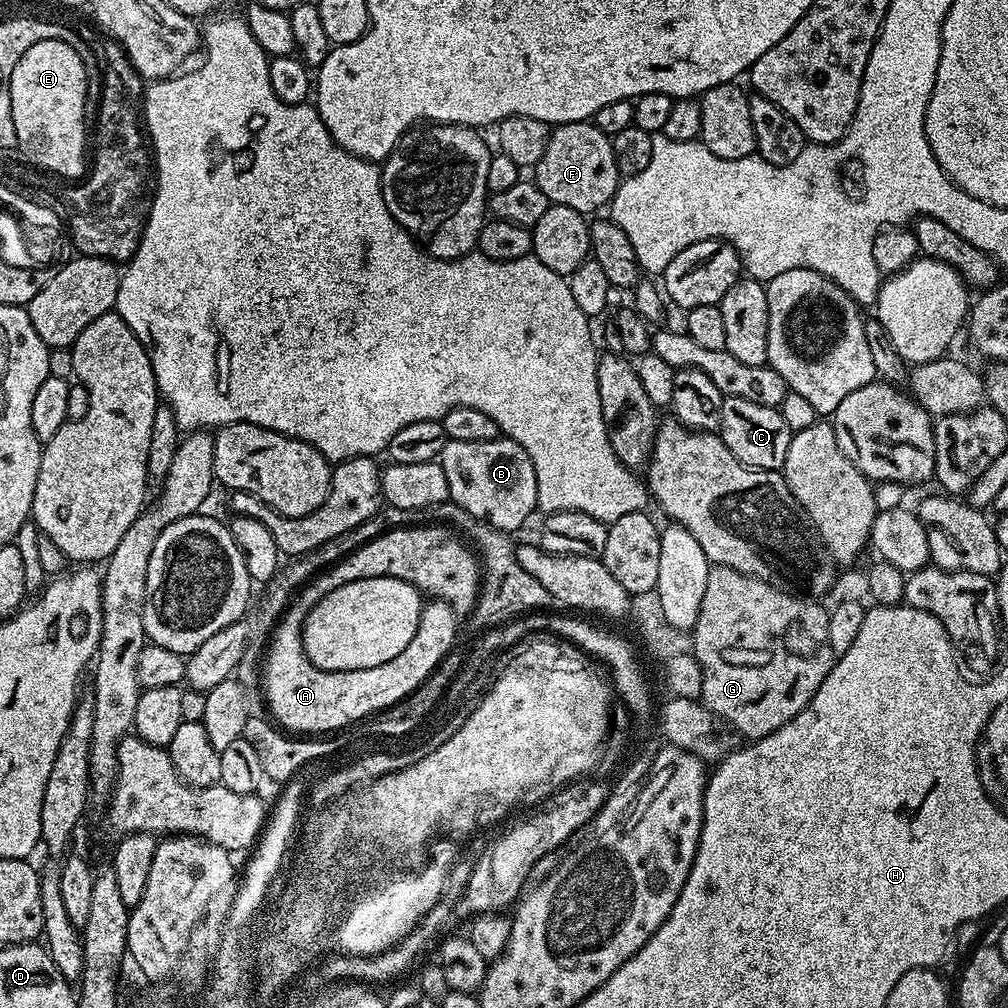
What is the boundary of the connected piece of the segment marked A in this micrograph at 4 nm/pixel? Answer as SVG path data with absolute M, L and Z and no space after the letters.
M393 528L390 532L382 532L374 539L361 543L357 552L348 552L339 562L333 563L327 570L319 576L313 575L295 593L294 599L284 609L279 620L276 621L275 628L271 629L270 639L266 645L266 651L262 657L262 684L264 680L264 700L268 703L271 719L275 721L281 729L292 734L332 734L335 728L344 728L347 724L352 724L355 720L360 720L363 716L368 716L371 712L380 712L391 709L393 705L399 704L405 696L411 695L417 687L433 670L440 664L445 663L448 651L452 648L452 643L456 640L456 624L458 624L458 614L444 614L442 610L434 610L434 614L420 616L418 630L414 638L410 638L410 646L398 654L398 658L390 658L390 662L382 662L382 666L370 666L366 670L322 670L310 662L310 658L304 649L304 620L308 616L310 609L315 606L330 590L342 586L346 582L354 582L362 578L370 578L368 572L384 572L388 564L396 568L396 548L400 548L400 528Z

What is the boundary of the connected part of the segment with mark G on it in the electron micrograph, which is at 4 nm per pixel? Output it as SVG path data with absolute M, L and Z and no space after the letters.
M713 567L694 627L694 655L702 666L704 707L737 733L740 731L748 736L744 738L768 736L793 720L814 698L818 686L822 686L834 663L830 650L828 612L820 604L823 603L800 594L783 592L781 588L733 568Z

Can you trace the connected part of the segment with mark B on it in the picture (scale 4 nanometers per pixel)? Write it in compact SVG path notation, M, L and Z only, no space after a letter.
M507 438L490 442L449 440L438 459L446 470L449 497L462 510L470 510L474 518L512 534L537 511L534 466L518 442Z

